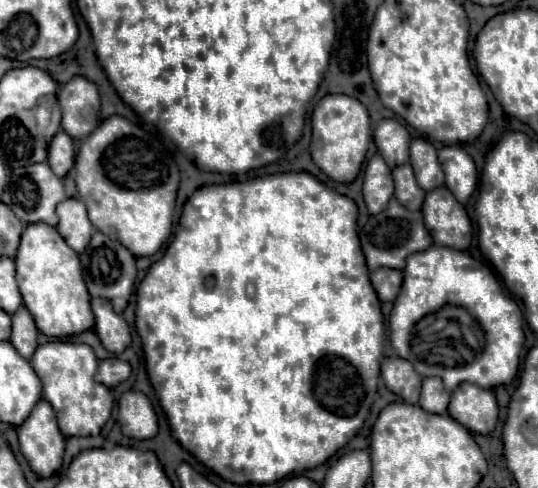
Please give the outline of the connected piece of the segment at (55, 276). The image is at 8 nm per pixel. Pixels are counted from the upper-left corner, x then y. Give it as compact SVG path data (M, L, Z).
M36 223L24 229L16 255L16 277L24 305L44 335L72 337L94 327L90 293L82 277L80 259L54 227Z

